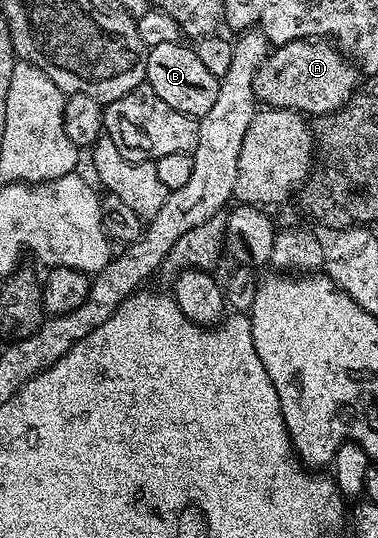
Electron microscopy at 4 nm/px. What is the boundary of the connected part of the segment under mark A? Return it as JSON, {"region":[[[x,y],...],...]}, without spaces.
{"region":[[[302,39],[286,45],[278,45],[257,68],[253,90],[258,102],[270,109],[294,109],[302,115],[324,115],[342,109],[359,88],[359,69],[340,48],[329,39]]]}

